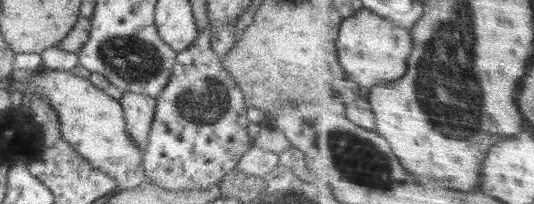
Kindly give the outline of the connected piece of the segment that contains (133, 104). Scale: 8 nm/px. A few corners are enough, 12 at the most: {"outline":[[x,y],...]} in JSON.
{"outline":[[124,92],[119,101],[128,135],[144,148],[155,99]]}

